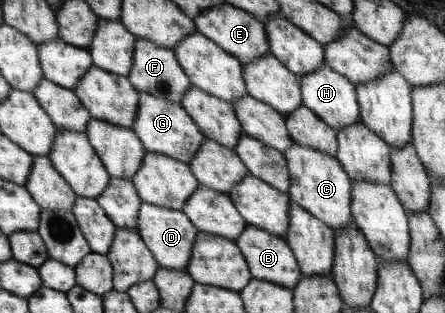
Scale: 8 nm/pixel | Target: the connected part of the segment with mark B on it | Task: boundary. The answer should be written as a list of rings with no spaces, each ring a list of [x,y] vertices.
[[[245,224],[242,233],[234,242],[244,256],[252,278],[278,284],[286,289],[292,289],[302,278],[295,257],[283,238],[276,237],[262,231],[262,229]]]

